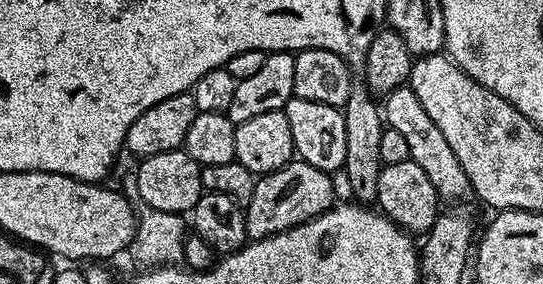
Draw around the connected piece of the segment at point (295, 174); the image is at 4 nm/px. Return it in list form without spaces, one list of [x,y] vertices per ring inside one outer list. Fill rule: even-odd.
[[[298,158],[292,159],[281,170],[258,177],[253,198],[245,205],[248,241],[263,240],[328,212],[337,200],[335,184],[331,180],[334,179],[328,173],[317,170],[317,166],[309,166],[309,162]]]

